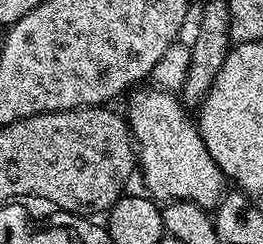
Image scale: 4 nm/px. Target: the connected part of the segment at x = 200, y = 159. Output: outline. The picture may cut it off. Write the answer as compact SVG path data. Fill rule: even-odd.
M156 85L145 86L128 96L127 114L135 155L139 160L139 179L141 175L145 182L144 190L154 200L166 204L193 202L206 209L216 208L227 193L227 180L219 165L211 161L211 153L207 153L207 145L203 145L194 116L189 116L192 114L174 92L162 91Z

